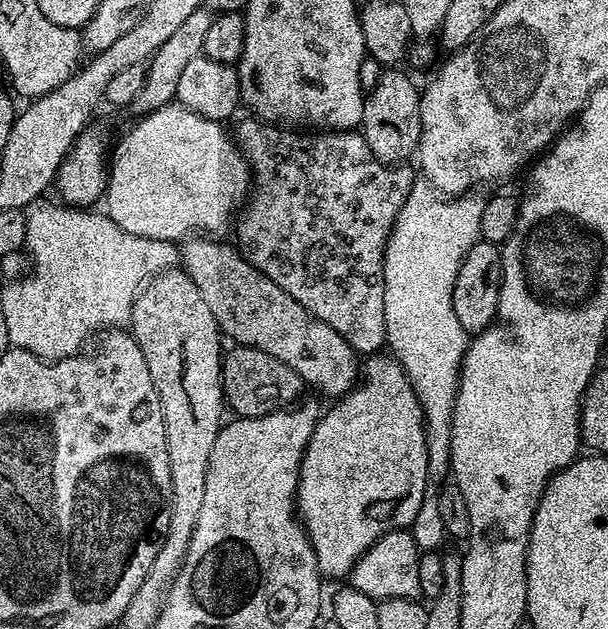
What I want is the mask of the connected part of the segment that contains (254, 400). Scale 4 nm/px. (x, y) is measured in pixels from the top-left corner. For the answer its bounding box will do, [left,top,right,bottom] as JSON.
[221,346,303,418]

